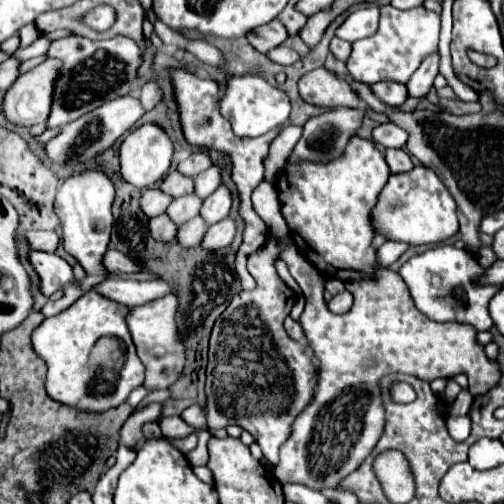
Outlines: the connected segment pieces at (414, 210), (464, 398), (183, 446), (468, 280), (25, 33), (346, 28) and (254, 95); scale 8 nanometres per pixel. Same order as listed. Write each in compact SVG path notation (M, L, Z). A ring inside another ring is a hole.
M415 167L409 173L391 175L371 211L373 229L387 241L401 241L407 245L429 245L453 237L459 231L455 213L457 205L447 187L429 167Z
M463 389L457 399L453 401L453 407L451 407L451 417L459 417L459 415L467 415L471 409L471 399L469 399L469 391Z
M193 433L183 439L167 439L175 448L179 449L183 454L187 454L196 448L198 443L197 434Z
M441 245L411 257L399 269L399 275L407 283L419 311L423 311L429 319L459 321L469 323L475 329L491 329L493 321L489 315L489 301L497 293L499 285L475 285L479 271L483 271L483 267L477 265L475 257L469 251L457 249L453 245Z
M29 23L29 25L25 25L21 31L19 31L19 39L21 39L21 43L19 43L19 47L29 47L37 37L39 37L41 33L37 31L37 27L33 25L33 23Z
M367 5L357 11L353 11L345 23L337 29L337 37L345 39L349 43L355 43L359 39L365 39L377 31L379 25L379 7L377 5Z
M233 75L227 79L227 93L221 99L221 115L233 125L233 131L241 137L259 137L273 127L285 125L288 122L291 103L285 91L273 87L259 75Z

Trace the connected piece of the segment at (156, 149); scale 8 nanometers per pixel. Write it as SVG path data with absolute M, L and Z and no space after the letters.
M141 125L139 129L131 131L121 143L121 149L119 149L121 177L139 189L153 187L159 179L167 175L167 169L171 165L171 155L173 155L173 143L163 133L163 129L159 129L157 125Z

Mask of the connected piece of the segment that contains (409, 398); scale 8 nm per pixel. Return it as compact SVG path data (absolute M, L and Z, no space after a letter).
M395 382L390 388L393 401L404 404L412 402L416 398L415 390L405 382Z

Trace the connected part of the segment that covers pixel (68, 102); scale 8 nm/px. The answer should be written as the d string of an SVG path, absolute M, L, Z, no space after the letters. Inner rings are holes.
M69 35L57 41L51 41L47 57L61 59L61 75L57 77L53 91L53 109L47 119L47 129L67 125L69 121L79 119L81 115L97 109L109 99L127 95L133 89L137 69L143 57L143 51L129 37L115 37L107 41L91 41L85 37Z

